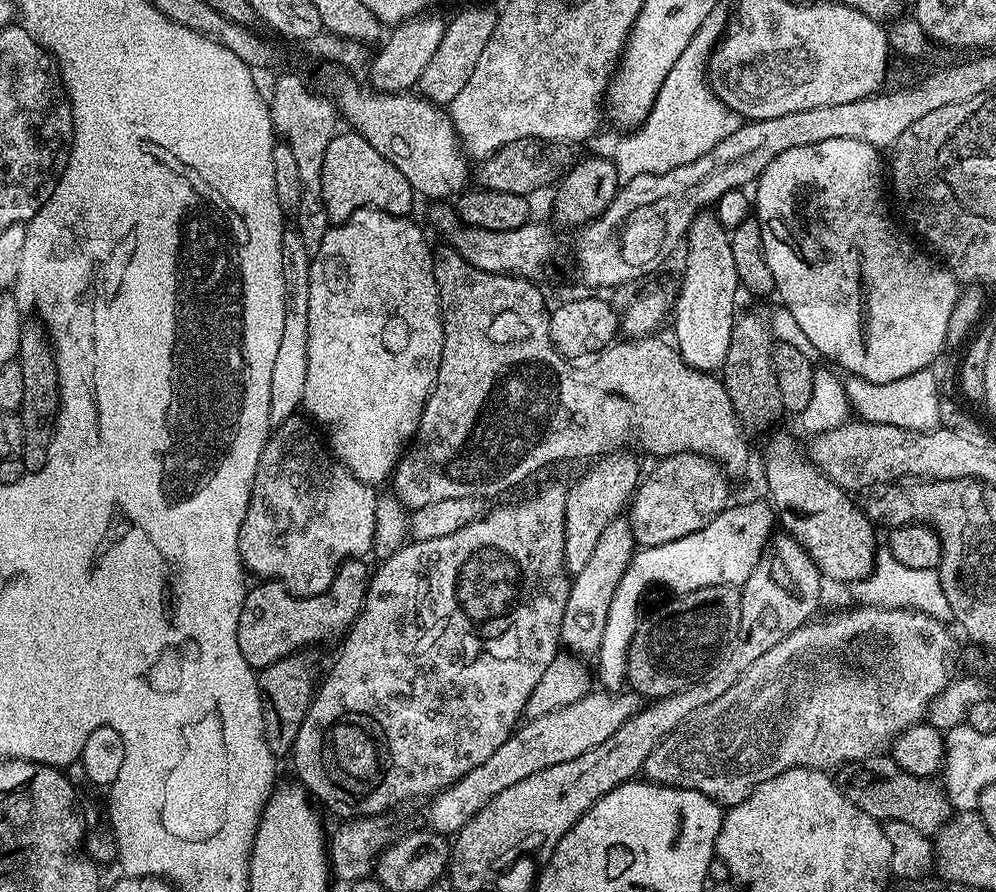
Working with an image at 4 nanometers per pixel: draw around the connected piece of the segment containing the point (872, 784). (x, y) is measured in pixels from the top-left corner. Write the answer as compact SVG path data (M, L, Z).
M888 754L859 761L858 766L841 771L838 780L844 796L854 806L858 806L858 810L881 822L906 822L906 826L914 826L914 830L929 838L935 837L941 826L954 816L947 794L935 779L915 776L902 770L902 766L898 766Z

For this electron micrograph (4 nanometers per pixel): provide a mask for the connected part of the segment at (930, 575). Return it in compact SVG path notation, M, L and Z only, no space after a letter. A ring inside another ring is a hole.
M884 546L877 551L876 565L871 574L850 585L850 592L857 605L869 608L913 608L922 614L930 614L930 618L938 618L945 622L952 620L950 601L942 591L940 573L935 568L930 570L913 570L911 566L902 566L894 554Z

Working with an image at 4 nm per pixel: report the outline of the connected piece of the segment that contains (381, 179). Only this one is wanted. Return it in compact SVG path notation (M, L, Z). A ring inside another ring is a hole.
M341 131L333 136L330 146L326 146L326 158L322 158L322 202L333 225L344 224L363 208L377 208L391 216L411 217L416 200L417 193L413 192L410 182L406 182L402 170L398 170L394 162L386 162L386 158L358 133Z

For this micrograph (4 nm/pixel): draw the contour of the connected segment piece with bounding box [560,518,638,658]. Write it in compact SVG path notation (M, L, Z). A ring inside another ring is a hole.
M627 519L612 520L606 530L602 530L602 538L598 538L598 546L594 546L591 557L571 577L566 598L566 614L562 614L561 645L569 653L581 658L595 657L600 651L602 630L606 628L606 614L610 610L610 598L614 598L614 590L618 582L622 582L622 574L626 574L626 566L630 566L638 545L632 527Z

